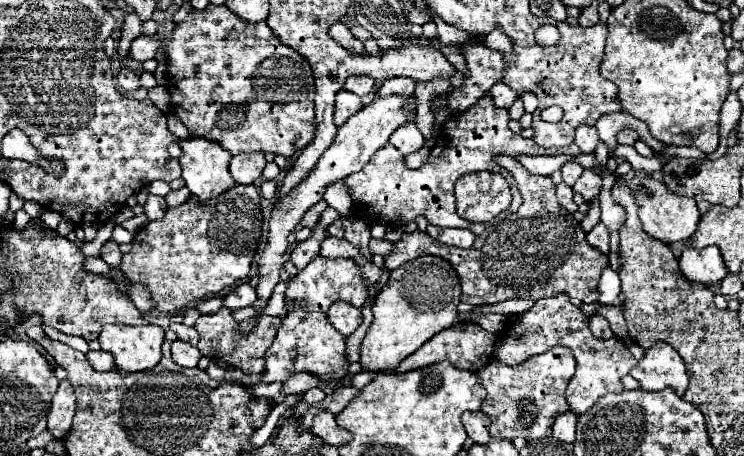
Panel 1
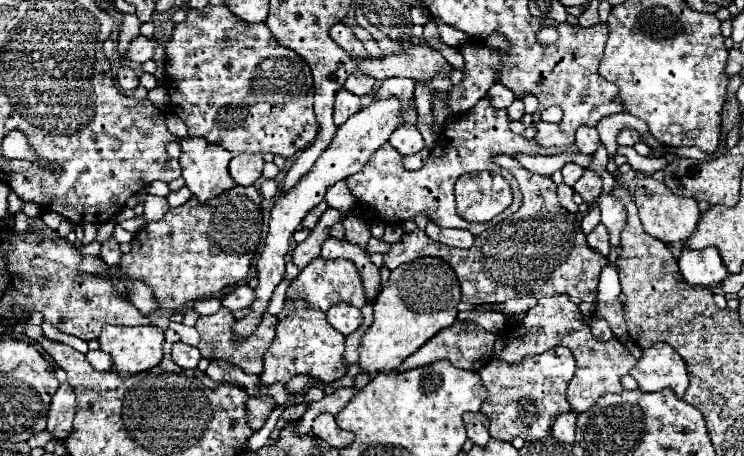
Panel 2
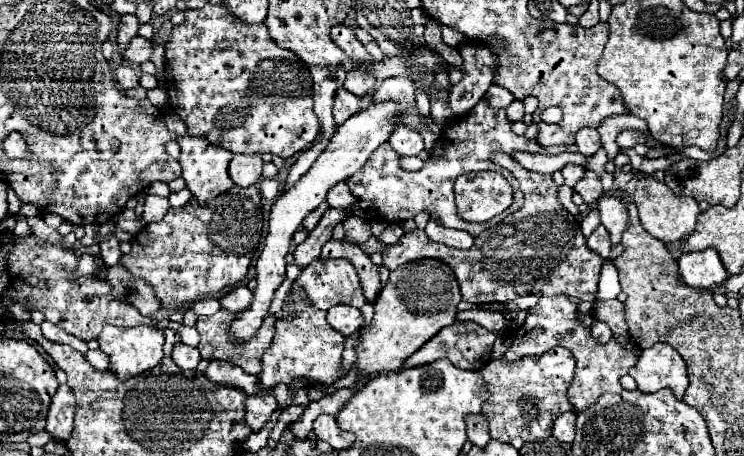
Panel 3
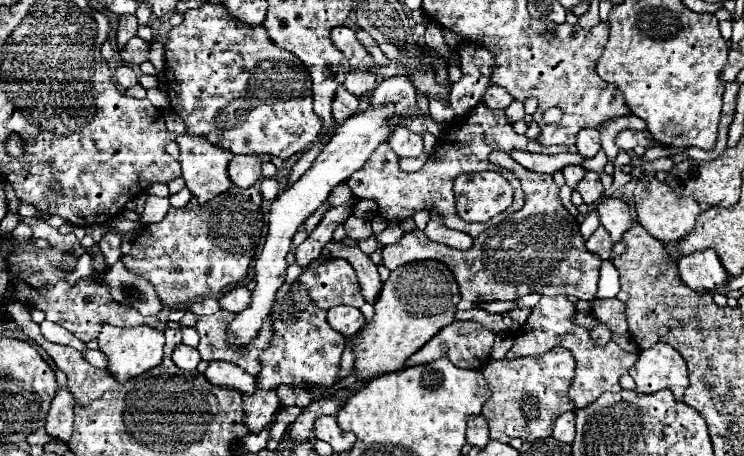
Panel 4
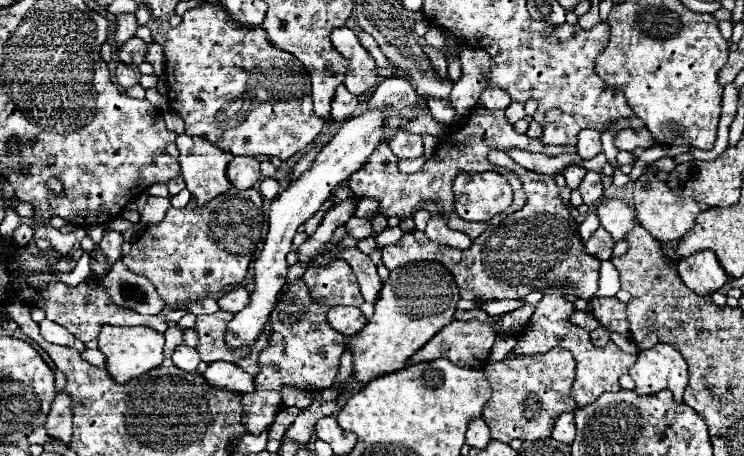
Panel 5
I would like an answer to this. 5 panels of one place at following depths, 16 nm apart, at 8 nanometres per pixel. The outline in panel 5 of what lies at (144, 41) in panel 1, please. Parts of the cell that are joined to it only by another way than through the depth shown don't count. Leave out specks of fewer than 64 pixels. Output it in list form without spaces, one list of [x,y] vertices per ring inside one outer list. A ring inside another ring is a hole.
[[[130,38],[124,46],[118,48],[118,60],[124,64],[142,64],[146,54],[146,44],[138,38]]]

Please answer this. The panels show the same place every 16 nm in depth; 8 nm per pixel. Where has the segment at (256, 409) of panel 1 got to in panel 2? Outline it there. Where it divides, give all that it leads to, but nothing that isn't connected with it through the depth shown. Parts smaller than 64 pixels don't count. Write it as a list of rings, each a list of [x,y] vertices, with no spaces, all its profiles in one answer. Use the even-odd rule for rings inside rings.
[[[250,396],[248,398],[248,424],[252,424],[254,432],[264,426],[264,422],[270,418],[276,406],[278,404],[272,396]]]

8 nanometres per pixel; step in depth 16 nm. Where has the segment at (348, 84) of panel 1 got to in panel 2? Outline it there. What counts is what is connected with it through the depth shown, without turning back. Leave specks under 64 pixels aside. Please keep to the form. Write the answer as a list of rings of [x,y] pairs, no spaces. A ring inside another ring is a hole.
[[[353,73],[347,77],[343,87],[349,92],[363,97],[372,92],[375,84],[376,80],[373,77],[362,73]]]

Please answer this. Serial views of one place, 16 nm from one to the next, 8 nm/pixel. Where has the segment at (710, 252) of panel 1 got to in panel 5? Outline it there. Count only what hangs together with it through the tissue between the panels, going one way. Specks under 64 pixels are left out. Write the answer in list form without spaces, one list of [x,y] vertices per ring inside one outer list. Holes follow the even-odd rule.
[[[696,252],[688,260],[678,262],[682,282],[698,296],[712,296],[728,284],[728,274],[720,268],[714,252]]]

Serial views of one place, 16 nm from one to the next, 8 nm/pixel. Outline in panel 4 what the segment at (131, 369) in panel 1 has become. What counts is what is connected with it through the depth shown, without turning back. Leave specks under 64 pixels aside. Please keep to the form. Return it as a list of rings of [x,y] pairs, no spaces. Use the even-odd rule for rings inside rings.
[[[104,326],[98,336],[100,350],[108,358],[108,372],[118,378],[120,382],[126,382],[130,378],[136,378],[152,368],[156,368],[162,362],[162,346],[164,346],[164,332],[158,332],[150,326],[134,326],[134,328],[118,328],[118,326]]]

